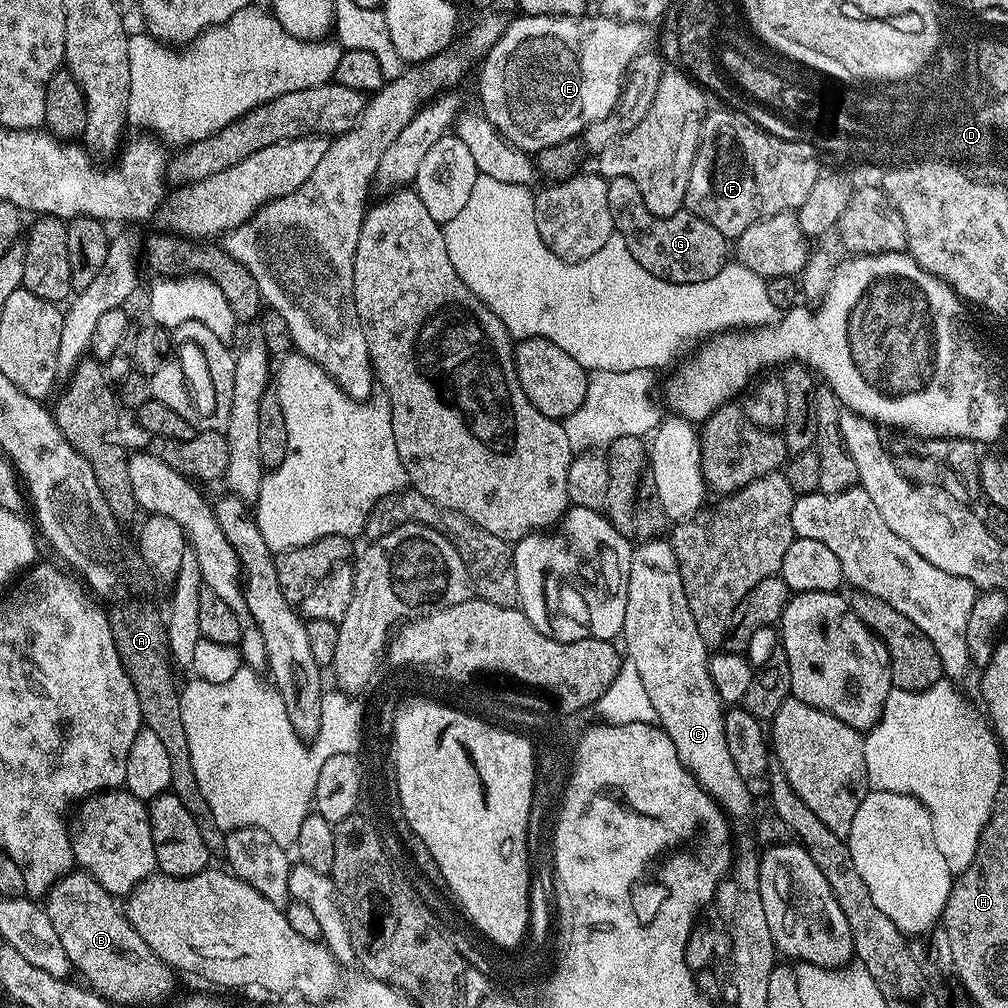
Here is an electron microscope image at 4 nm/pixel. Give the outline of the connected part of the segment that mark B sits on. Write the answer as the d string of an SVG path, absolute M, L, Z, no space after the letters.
M73 870L68 875L61 876L60 881L48 891L43 910L62 941L62 950L66 950L66 958L77 973L81 972L85 976L83 979L91 991L103 996L105 1000L111 1000L116 1006L160 1004L175 990L177 977L173 969L164 964L162 958L158 958L158 954L154 954L154 950L146 946L146 942L142 942L142 938L122 911L121 905L119 908L116 904L119 904L117 897L109 894L90 873Z

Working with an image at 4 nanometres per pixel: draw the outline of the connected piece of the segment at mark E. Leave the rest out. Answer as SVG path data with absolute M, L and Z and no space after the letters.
M520 14L517 20L509 19L504 26L504 33L498 38L498 42L488 52L483 53L484 65L480 68L480 104L482 115L494 125L506 142L510 142L516 148L529 154L534 154L546 146L554 146L554 142L571 140L579 137L590 122L598 118L606 118L613 115L616 104L620 101L620 90L624 87L624 78L628 74L628 67L634 57L639 52L645 51L649 47L648 32L649 25L635 24L634 22L622 22L621 20L611 20L608 16L599 14L585 14L583 16L550 16L547 14Z

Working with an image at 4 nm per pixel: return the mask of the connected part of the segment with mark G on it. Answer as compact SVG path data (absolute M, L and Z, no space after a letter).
M630 178L608 181L612 227L626 242L634 258L650 274L671 284L689 284L714 278L730 260L730 240L710 222L698 218L693 212L681 210L673 216L655 216L646 210L642 194Z

